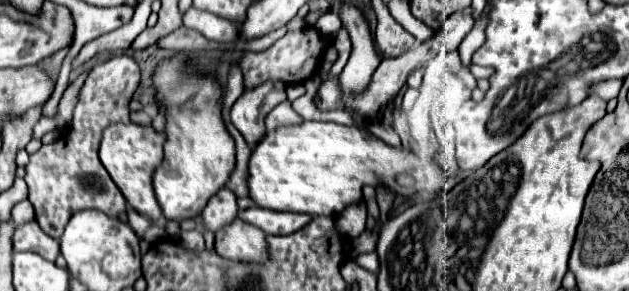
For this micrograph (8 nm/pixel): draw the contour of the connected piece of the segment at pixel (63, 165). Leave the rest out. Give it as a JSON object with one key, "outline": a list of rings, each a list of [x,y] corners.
{"outline":[[[125,52],[97,64],[81,88],[69,134],[59,136],[53,144],[43,144],[35,154],[31,154],[25,182],[29,186],[29,200],[35,206],[35,218],[45,234],[59,240],[71,214],[79,210],[97,208],[107,216],[117,216],[127,210],[127,202],[97,158],[97,150],[101,134],[109,124],[129,122],[129,102],[139,86],[139,80],[141,72],[137,62]]]}

